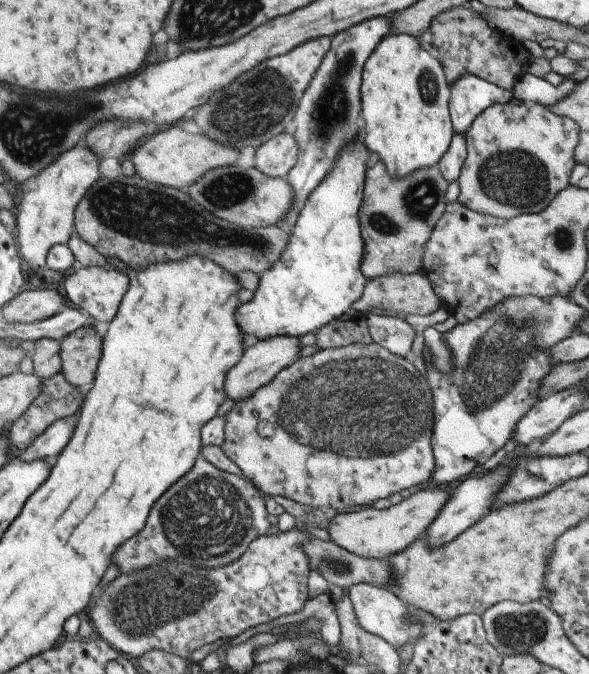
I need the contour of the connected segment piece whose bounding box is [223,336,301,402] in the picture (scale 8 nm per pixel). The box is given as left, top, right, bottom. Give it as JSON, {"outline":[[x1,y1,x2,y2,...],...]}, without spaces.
{"outline":[[272,336,270,339,257,340,242,352,239,362,232,366,225,376,226,398,233,400,246,399,260,386,267,384,280,370,301,358,299,356,299,340,294,336]]}

